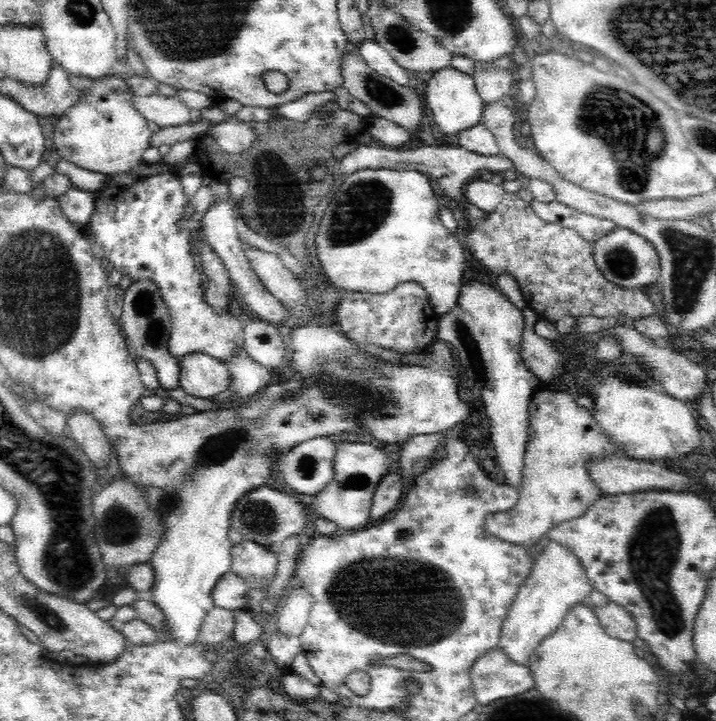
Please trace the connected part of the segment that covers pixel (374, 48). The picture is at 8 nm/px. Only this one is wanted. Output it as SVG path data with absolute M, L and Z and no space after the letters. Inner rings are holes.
M366 39L357 50L364 57L368 66L378 71L382 76L390 78L390 80L394 80L400 85L408 85L407 70L398 66L389 52L377 44L376 41Z

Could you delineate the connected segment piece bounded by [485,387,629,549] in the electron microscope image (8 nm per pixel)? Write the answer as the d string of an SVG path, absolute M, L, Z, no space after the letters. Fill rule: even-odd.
M540 388L533 395L528 407L529 441L524 455L519 499L506 512L491 513L485 516L485 530L490 534L514 544L532 548L547 537L547 532L558 523L582 516L588 507L602 496L601 490L587 473L590 457L628 457L621 448L617 448L607 434L601 432L591 412L577 405L574 398L578 394L568 394L558 388Z

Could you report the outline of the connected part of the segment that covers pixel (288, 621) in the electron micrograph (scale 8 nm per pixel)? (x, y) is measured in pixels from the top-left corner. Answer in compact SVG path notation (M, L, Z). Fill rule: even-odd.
M306 588L294 589L278 610L278 632L299 636L308 625L314 598Z

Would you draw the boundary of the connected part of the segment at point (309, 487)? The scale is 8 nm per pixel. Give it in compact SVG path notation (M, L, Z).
M312 438L280 459L285 488L295 496L316 496L334 478L333 462L336 444L328 438Z

